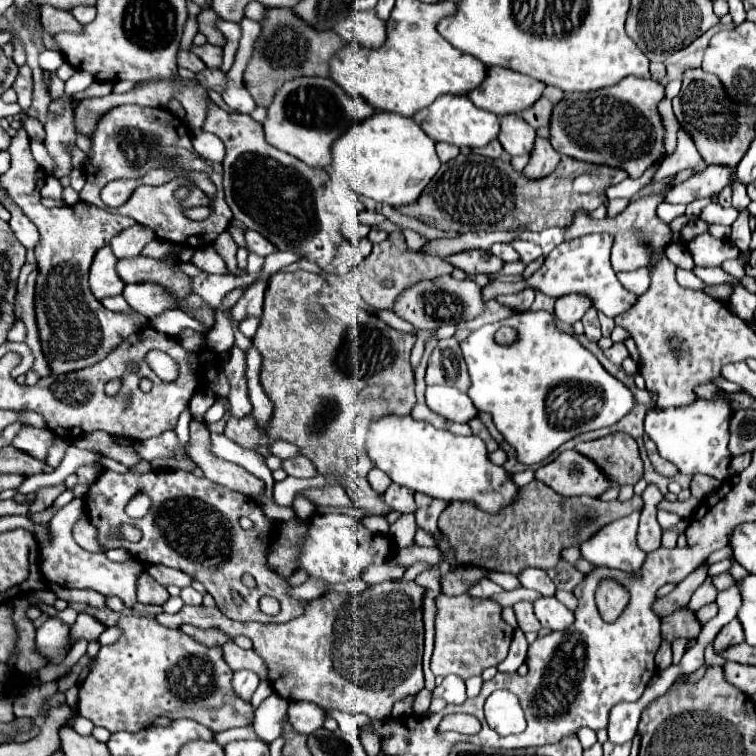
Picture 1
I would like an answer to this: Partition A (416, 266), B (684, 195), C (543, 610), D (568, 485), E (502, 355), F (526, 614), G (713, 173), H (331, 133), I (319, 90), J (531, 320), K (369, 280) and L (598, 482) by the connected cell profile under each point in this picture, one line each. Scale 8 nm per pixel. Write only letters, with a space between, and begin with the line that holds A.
A K
B G
C
D L
E J
F
H I

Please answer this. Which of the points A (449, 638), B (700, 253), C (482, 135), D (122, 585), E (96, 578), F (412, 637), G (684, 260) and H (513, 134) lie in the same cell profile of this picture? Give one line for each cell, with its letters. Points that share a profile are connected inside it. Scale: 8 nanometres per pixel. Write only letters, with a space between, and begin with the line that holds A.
A
B
C
D E
F
G
H

